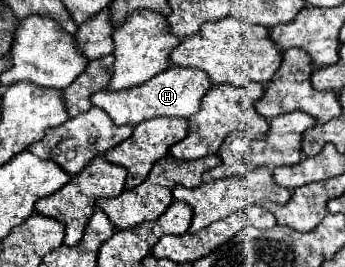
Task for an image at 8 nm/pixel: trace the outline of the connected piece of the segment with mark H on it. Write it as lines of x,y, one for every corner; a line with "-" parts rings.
168,67
160,75
152,77
150,81
130,87
124,91
98,91
92,95
92,105
100,107
110,115
110,119
116,125
138,125
142,121
154,119
154,117
190,117
200,109
200,99
206,95
206,91
212,87
208,75
200,69
182,69
182,67

